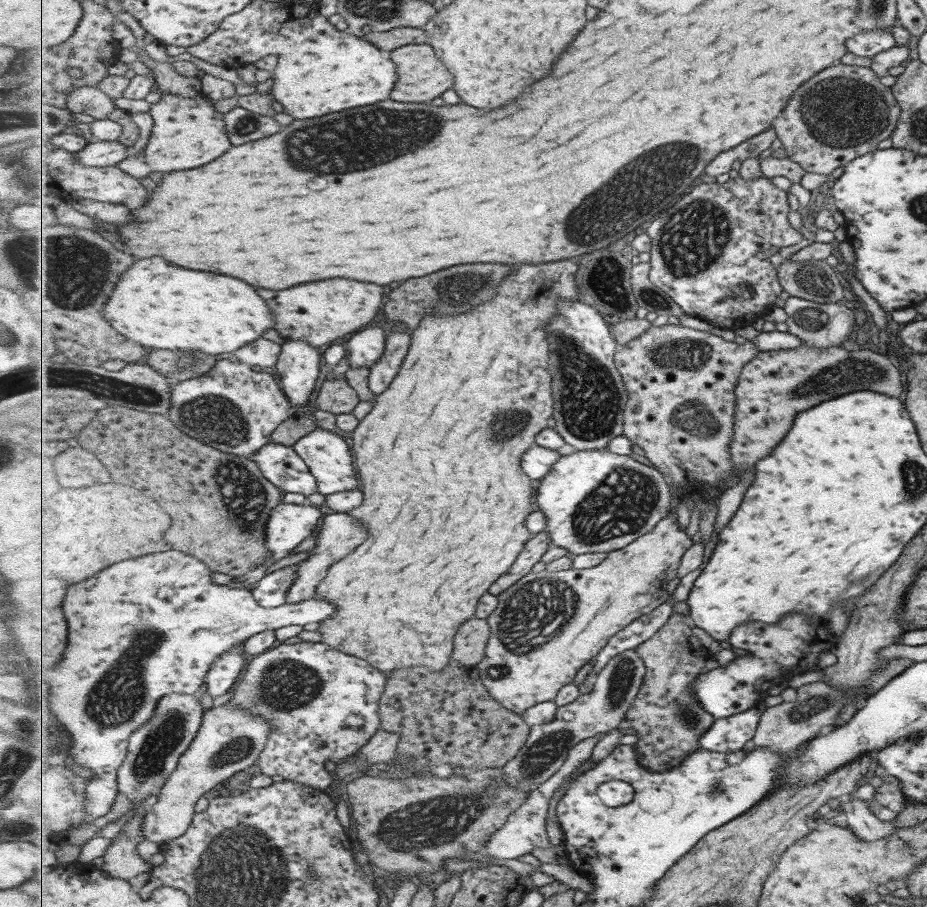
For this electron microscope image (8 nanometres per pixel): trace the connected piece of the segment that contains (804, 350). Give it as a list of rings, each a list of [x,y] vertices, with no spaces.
[[[801,345],[789,350],[759,352],[757,358],[743,368],[735,388],[737,412],[735,437],[731,442],[731,460],[735,466],[732,476],[727,479],[727,489],[737,486],[742,473],[755,468],[759,460],[767,458],[785,440],[801,410],[859,390],[899,398],[903,392],[900,371],[887,355],[870,349],[849,351],[842,346],[815,348]]]

